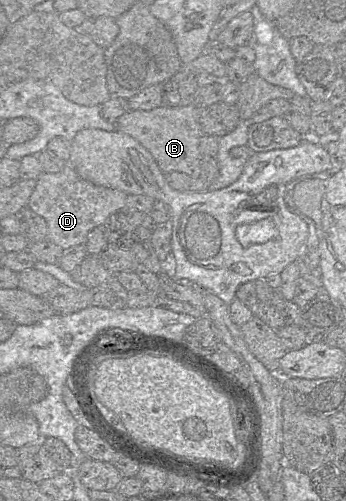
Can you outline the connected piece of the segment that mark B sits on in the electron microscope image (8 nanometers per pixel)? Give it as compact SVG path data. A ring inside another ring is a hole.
M160 105L152 110L128 110L115 122L121 131L145 147L163 173L182 172L193 178L200 177L199 143L203 136L200 110L194 105L168 107Z

